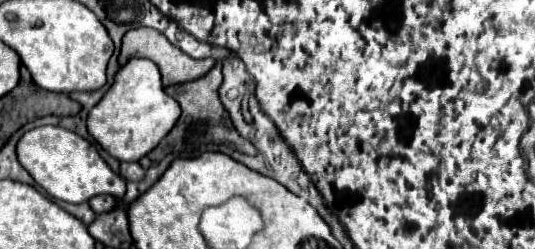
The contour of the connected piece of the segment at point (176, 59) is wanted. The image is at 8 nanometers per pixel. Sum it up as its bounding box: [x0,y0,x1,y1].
[118,28,214,86]

